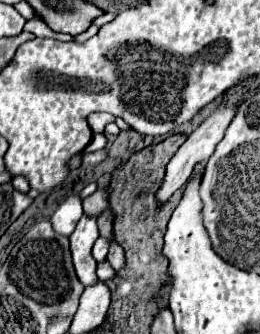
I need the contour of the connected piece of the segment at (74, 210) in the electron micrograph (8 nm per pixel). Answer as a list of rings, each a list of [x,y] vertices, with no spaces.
[[[70,194],[54,210],[54,214],[50,216],[50,224],[58,234],[70,236],[80,218],[82,218],[82,198],[78,194]]]

